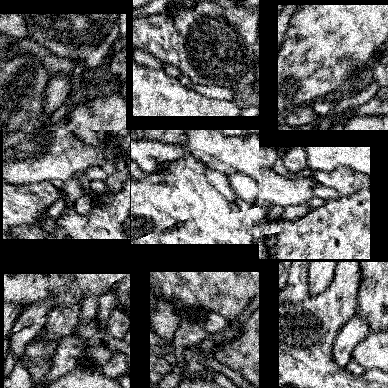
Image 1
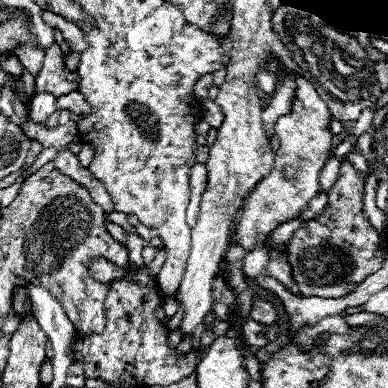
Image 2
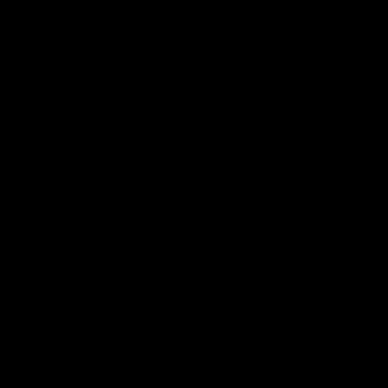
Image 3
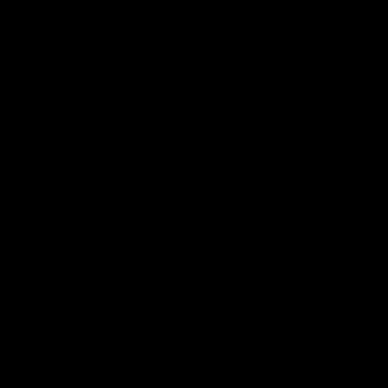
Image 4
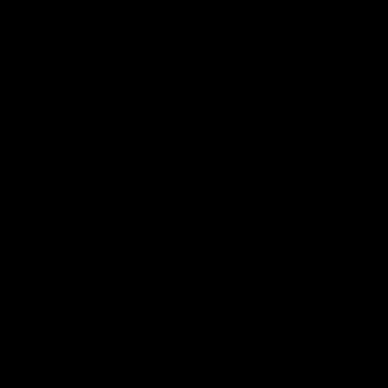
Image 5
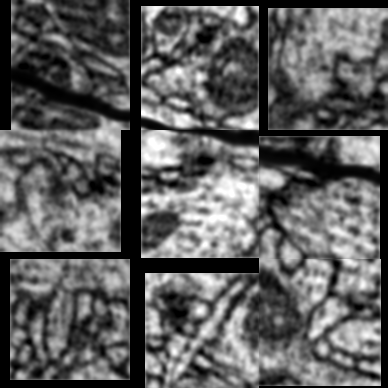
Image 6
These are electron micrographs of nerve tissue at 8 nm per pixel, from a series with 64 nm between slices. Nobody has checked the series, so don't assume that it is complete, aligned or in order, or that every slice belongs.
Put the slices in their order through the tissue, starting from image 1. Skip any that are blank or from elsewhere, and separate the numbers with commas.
1, 6, 2

